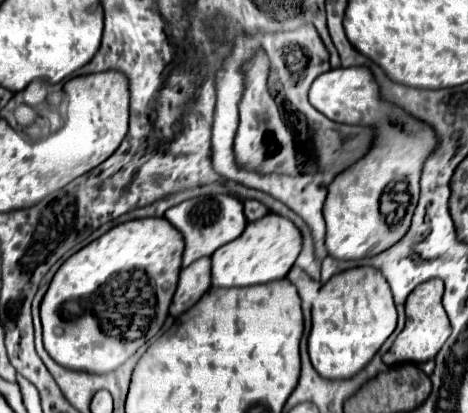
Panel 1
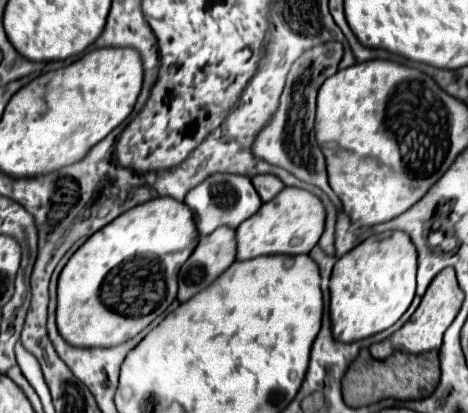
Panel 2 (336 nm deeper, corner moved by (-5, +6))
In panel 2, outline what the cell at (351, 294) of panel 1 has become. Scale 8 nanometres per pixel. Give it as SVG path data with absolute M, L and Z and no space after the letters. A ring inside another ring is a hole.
M385 232L383 236L369 236L365 242L355 246L351 252L347 252L343 258L339 258L333 266L329 292L331 292L331 332L337 342L351 344L363 338L369 338L377 332L383 332L391 328L411 306L415 296L415 268L417 268L417 256L415 246L411 246L411 240L405 232Z

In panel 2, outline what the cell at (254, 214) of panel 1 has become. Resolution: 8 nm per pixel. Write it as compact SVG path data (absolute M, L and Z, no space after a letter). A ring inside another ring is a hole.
M263 174L263 176L255 176L255 178L251 178L253 180L253 186L255 186L255 190L259 192L259 196L261 196L261 200L263 202L269 202L269 200L273 200L285 186L283 186L283 182L279 180L279 178L275 178L275 176L271 176L271 174Z

